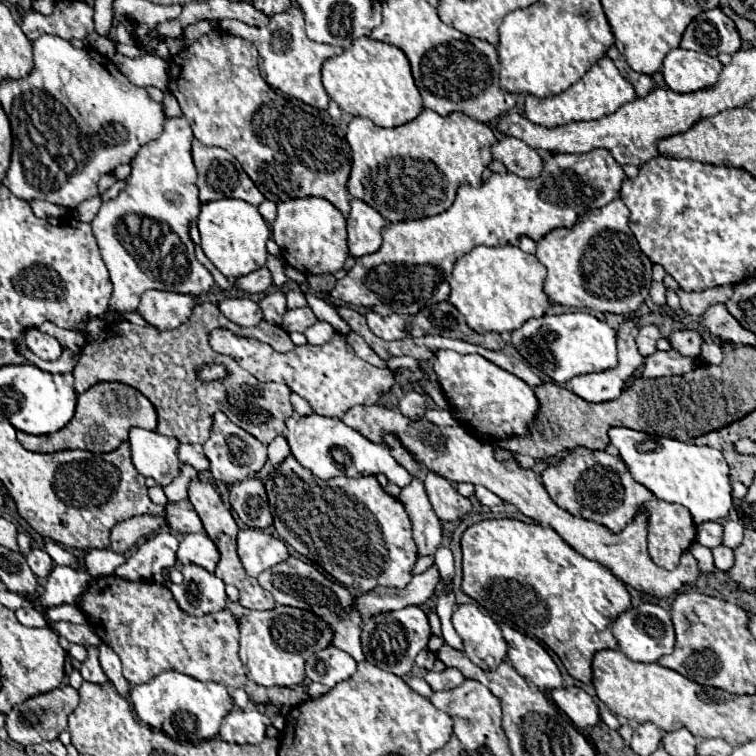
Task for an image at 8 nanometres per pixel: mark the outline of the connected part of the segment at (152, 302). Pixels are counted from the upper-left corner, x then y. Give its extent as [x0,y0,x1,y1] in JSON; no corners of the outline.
[138,291,196,329]

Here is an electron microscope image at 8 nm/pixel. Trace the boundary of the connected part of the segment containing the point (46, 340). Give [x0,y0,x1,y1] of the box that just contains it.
[26,329,62,361]

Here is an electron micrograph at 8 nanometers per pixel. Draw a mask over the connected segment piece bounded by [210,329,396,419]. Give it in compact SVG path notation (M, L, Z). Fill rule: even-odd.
M226 329L210 333L210 345L216 353L230 355L242 369L252 373L258 381L276 381L288 385L294 393L304 397L316 415L342 417L354 405L376 405L380 397L392 391L396 379L390 369L378 369L354 355L354 349L344 341L342 335L334 335L328 343L314 347L310 343L296 347L288 353L278 353L270 345L256 339L236 337Z

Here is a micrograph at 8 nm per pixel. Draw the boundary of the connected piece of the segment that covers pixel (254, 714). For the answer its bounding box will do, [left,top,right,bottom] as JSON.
[220,707,270,745]

